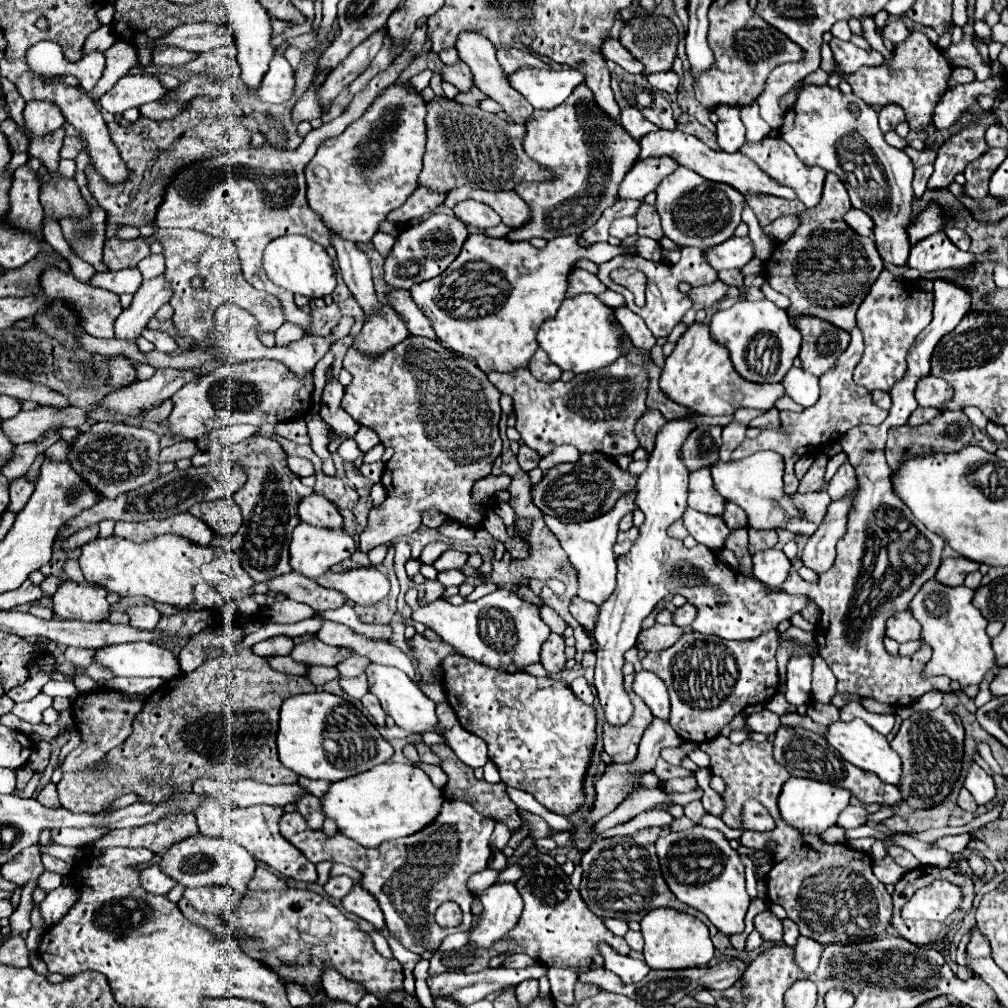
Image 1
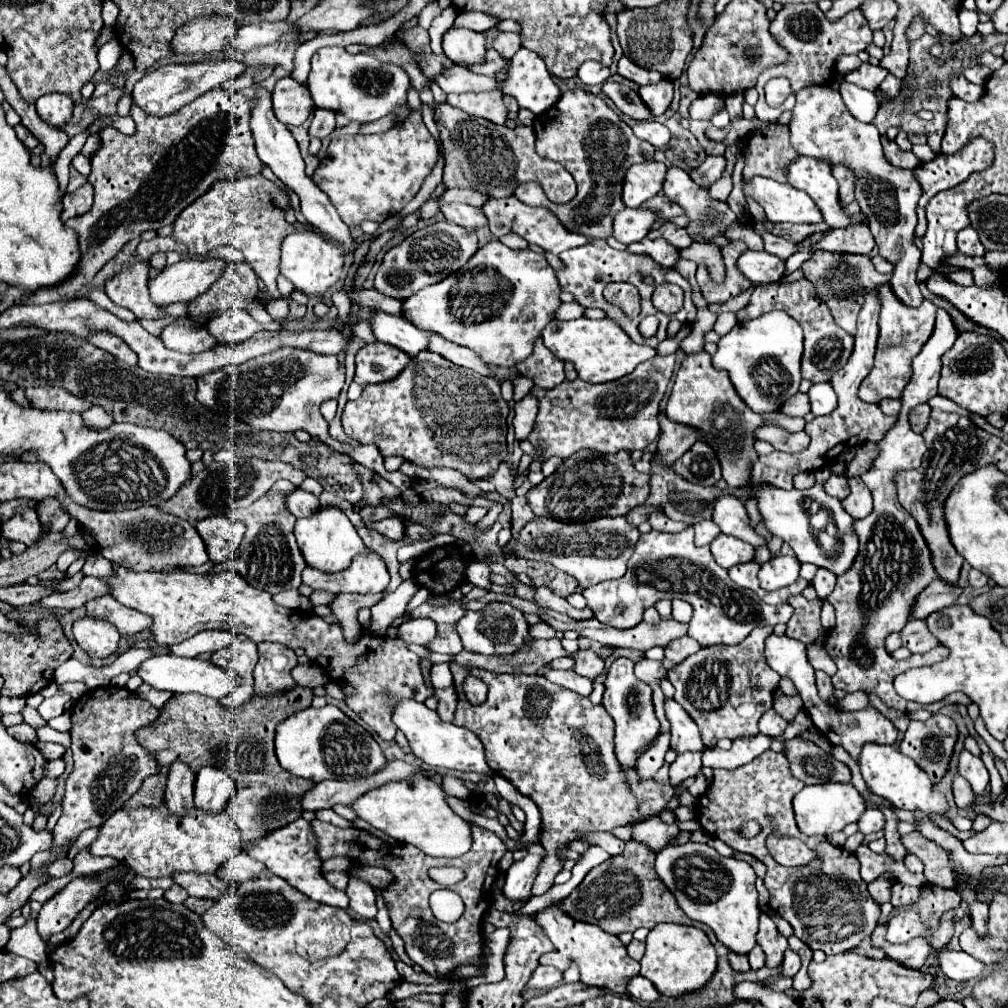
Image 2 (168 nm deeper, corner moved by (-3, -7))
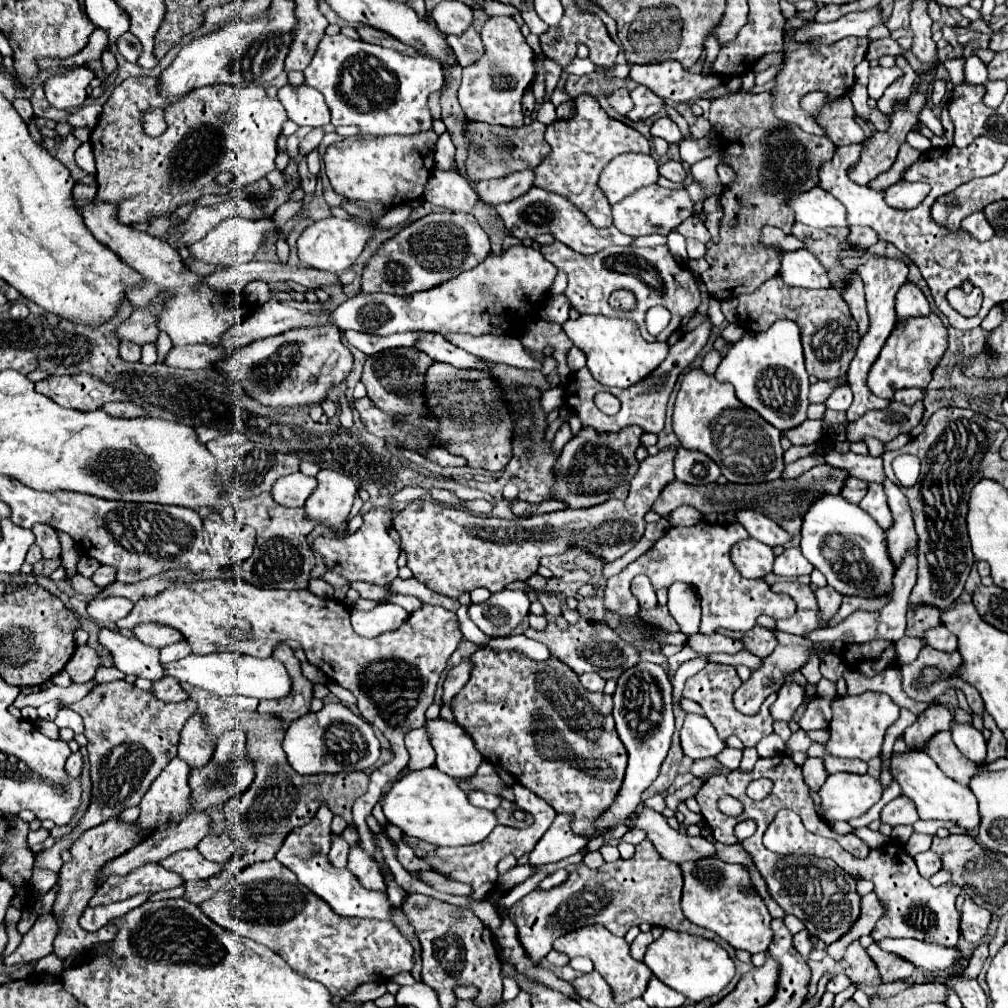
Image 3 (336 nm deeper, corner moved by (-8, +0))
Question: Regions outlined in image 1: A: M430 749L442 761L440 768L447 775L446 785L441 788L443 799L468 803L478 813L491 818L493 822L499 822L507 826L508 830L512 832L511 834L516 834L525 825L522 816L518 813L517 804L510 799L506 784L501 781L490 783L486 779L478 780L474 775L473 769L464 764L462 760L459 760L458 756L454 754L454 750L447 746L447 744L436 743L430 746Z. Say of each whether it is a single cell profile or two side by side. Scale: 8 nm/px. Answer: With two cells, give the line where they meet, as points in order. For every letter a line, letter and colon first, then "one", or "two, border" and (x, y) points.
A: one

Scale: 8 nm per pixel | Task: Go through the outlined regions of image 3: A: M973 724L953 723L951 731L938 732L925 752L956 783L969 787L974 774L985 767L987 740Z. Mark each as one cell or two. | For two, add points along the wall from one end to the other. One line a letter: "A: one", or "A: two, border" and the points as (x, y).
A: two, border (951, 731), (955, 747), (981, 768)

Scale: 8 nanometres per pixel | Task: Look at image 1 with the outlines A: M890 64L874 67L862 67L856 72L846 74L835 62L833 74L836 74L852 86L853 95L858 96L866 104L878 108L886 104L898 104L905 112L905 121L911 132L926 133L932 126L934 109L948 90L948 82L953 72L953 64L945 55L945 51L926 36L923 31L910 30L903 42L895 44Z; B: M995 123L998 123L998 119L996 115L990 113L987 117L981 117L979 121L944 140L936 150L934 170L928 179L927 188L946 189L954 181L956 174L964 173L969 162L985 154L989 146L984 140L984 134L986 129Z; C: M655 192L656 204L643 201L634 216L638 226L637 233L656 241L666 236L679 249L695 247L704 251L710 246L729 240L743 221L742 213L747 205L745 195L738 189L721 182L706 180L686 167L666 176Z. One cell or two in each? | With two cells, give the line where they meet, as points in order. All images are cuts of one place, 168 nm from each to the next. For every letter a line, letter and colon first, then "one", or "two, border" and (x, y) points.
A: one
B: one
C: two, border (655, 205), (660, 220), (663, 235)

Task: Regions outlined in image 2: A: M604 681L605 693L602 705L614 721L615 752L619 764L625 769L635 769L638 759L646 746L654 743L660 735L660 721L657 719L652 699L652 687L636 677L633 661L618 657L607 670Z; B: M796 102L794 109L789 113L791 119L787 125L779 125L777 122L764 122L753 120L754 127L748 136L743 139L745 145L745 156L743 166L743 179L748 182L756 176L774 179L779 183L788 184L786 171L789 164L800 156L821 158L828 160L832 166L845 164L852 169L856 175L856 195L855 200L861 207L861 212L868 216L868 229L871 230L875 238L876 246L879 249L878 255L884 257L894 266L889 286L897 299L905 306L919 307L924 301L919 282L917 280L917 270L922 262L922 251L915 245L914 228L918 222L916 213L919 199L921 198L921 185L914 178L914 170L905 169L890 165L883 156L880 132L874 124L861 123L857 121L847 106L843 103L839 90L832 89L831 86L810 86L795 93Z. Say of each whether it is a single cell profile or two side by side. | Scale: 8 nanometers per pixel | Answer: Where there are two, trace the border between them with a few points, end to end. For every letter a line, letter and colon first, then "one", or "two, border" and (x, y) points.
A: one
B: two, border (788, 126), (789, 140), (800, 155)

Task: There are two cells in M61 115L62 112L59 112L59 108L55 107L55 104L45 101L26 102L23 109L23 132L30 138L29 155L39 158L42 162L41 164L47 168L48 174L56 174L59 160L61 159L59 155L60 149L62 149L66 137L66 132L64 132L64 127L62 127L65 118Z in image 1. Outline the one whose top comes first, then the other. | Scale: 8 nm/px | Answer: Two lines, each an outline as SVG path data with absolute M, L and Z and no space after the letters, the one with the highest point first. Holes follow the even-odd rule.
M45 101L26 102L23 109L23 132L27 137L44 137L63 128L65 118L55 104Z
M64 127L58 128L55 132L51 132L50 135L31 137L29 139L29 155L39 158L42 162L41 164L47 168L48 174L56 174L59 160L61 159L59 155L60 149L62 149L66 137L66 132L64 131Z

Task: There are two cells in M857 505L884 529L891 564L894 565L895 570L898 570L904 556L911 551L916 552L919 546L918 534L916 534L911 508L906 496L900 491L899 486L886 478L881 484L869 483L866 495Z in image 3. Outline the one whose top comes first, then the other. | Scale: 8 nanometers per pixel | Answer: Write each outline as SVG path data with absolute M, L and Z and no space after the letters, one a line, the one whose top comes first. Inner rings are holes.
M888 478L884 479L881 484L887 496L890 513L893 516L892 526L884 529L884 536L891 564L894 565L895 570L898 570L904 556L911 551L917 551L919 539L906 496L900 491L899 486L896 486Z
M869 483L866 495L857 504L874 519L882 529L890 528L893 523L893 516L887 504L887 496L884 493L882 484Z

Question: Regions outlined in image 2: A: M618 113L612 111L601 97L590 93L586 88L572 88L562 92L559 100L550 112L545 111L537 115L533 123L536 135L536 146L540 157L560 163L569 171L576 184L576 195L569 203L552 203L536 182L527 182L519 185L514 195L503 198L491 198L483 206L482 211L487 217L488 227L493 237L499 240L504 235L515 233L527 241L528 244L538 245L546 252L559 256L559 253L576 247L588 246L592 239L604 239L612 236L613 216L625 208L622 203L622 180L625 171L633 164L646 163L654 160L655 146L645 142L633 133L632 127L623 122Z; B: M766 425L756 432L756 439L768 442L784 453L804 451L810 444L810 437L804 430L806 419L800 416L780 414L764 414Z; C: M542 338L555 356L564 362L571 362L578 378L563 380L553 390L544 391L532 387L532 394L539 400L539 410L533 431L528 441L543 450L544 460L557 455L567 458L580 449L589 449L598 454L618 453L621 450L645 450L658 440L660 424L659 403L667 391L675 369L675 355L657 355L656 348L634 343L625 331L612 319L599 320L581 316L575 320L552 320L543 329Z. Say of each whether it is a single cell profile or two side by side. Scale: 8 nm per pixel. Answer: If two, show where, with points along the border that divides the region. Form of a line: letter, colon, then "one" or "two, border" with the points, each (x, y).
A: two, border (514, 193), (526, 204), (546, 206), (570, 230), (579, 231), (591, 239)
B: two, border (766, 424), (777, 424), (791, 431), (803, 430)
C: two, border (656, 355), (641, 362), (631, 373), (614, 381), (594, 384), (580, 377), (578, 378)

